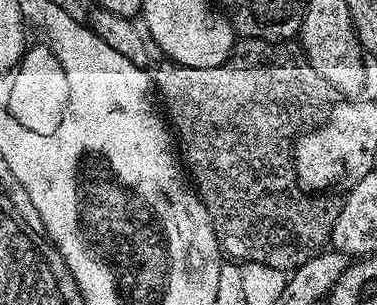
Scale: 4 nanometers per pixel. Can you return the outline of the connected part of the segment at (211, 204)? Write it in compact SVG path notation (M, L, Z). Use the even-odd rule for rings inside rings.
M242 38L236 44L235 51L236 53L230 55L227 61L223 61L223 65L215 65L207 69L199 69L198 67L172 61L161 61L165 63L159 64L157 68L155 68L156 66L152 68L151 78L156 94L159 96L160 106L167 116L167 122L172 134L179 144L179 155L183 160L184 170L187 172L197 196L203 201L203 205L211 217L213 228L217 234L217 244L221 247L222 252L228 258L230 255L233 258L230 260L233 261L262 263L289 273L298 267L302 267L308 259L330 242L333 226L341 212L342 200L340 198L336 199L336 194L304 191L297 183L297 168L293 165L293 144L299 134L297 123L305 123L308 119L318 118L317 120L320 120L330 110L331 98L329 99L329 95L331 96L331 88L327 81L323 81L323 77L319 77L319 73L315 73L315 69L306 57L305 50L301 48L300 42Z

